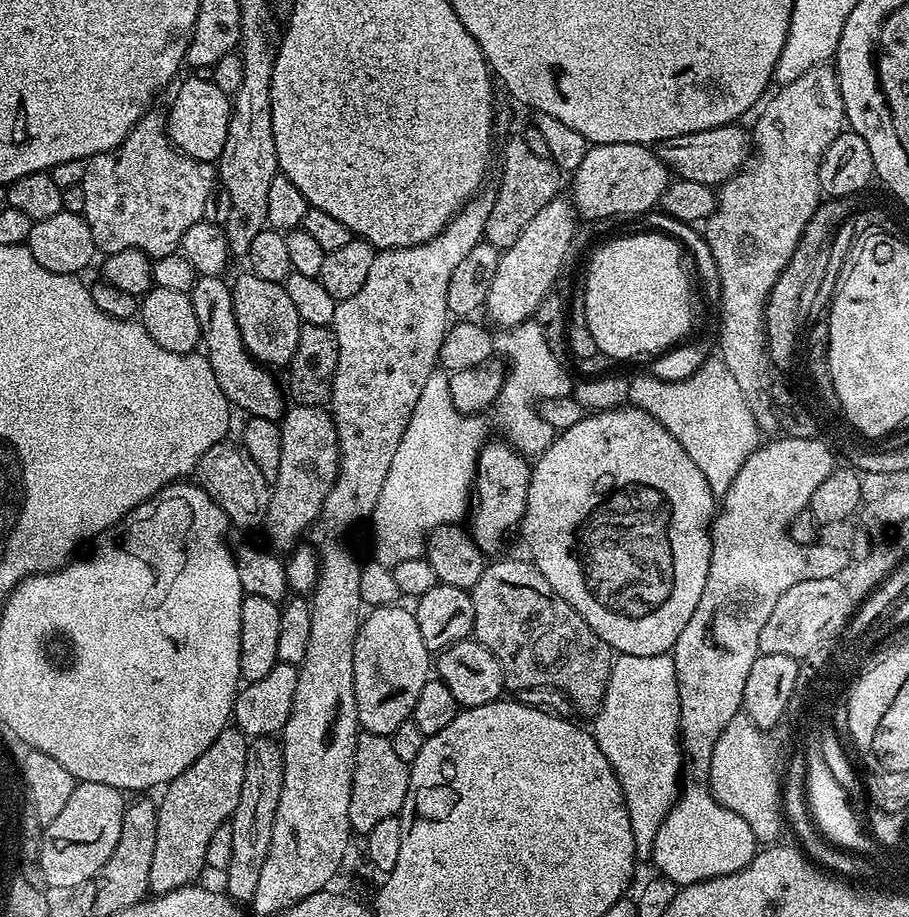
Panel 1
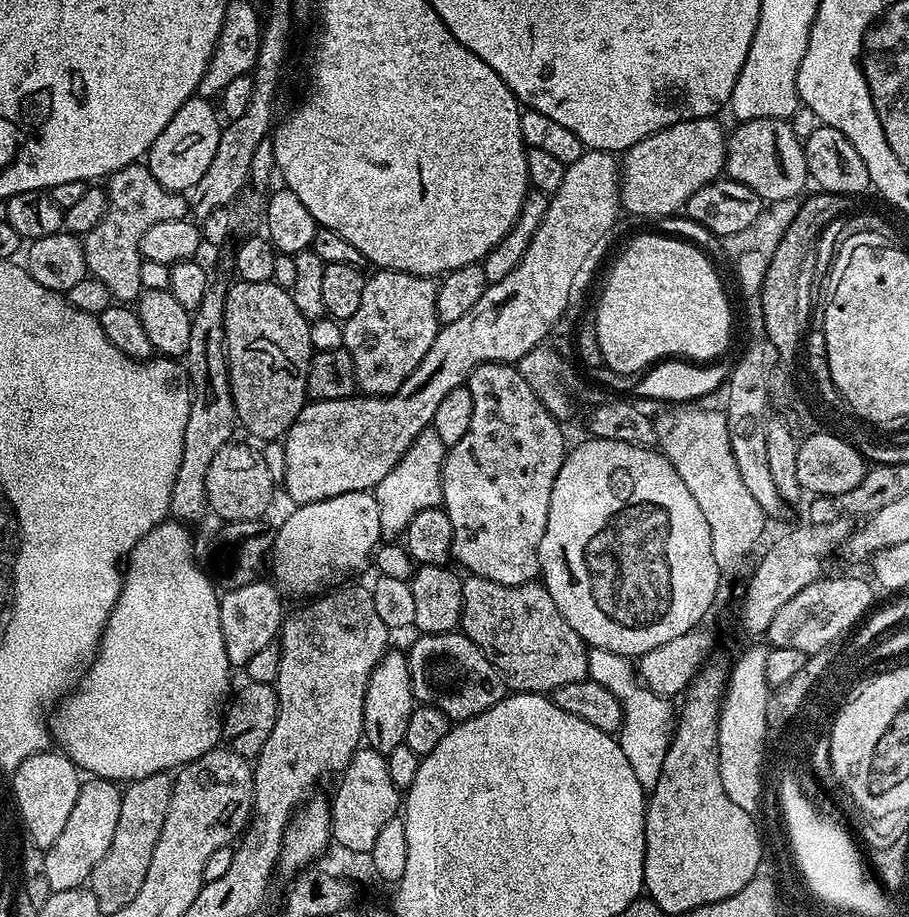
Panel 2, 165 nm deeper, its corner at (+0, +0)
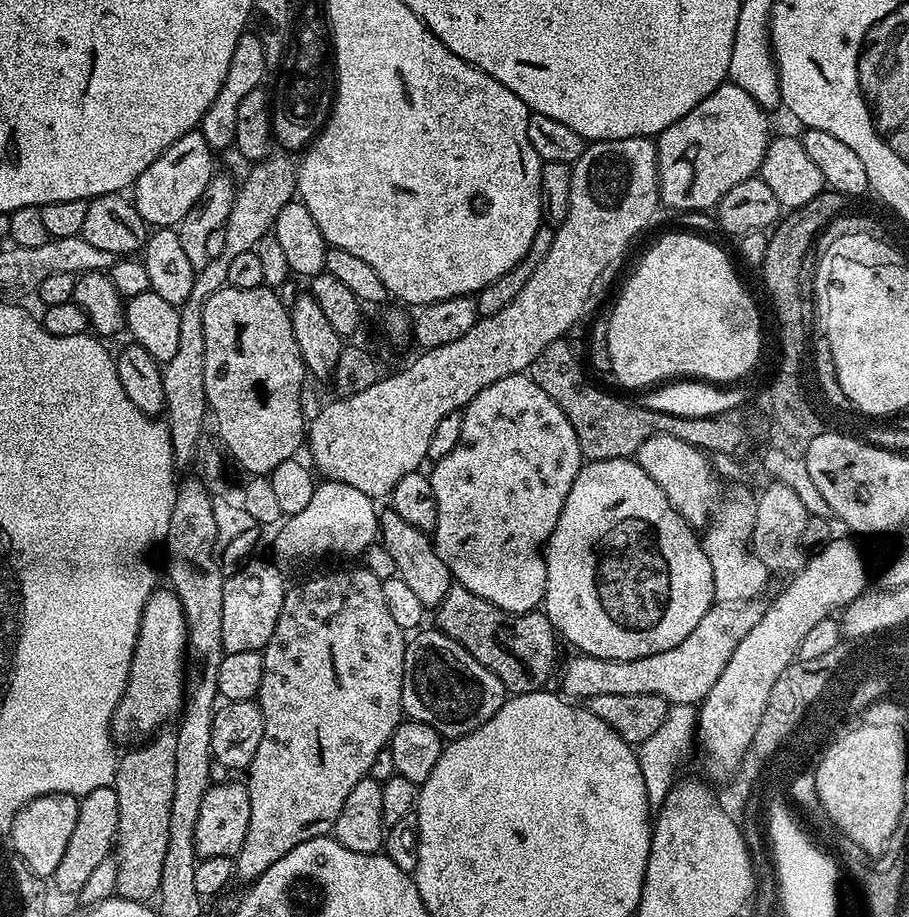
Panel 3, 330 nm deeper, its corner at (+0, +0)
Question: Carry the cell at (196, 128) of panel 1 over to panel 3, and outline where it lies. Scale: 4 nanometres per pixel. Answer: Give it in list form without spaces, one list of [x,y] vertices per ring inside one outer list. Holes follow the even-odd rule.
[[[199,130],[182,134],[178,142],[171,144],[161,156],[136,179],[134,185],[134,203],[138,214],[142,214],[144,223],[156,228],[170,228],[179,225],[182,218],[202,198],[202,190],[211,182],[214,153],[206,138]]]

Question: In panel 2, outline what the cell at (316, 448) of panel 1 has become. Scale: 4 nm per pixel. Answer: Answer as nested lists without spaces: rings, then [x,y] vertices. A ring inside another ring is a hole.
[[[585,150],[582,158],[578,158],[578,162],[565,167],[562,186],[558,186],[558,190],[549,199],[546,214],[542,218],[530,246],[526,246],[526,254],[522,254],[522,262],[518,266],[514,266],[514,270],[510,270],[510,274],[506,274],[506,278],[502,278],[496,284],[489,284],[488,289],[482,294],[482,298],[478,298],[478,302],[474,302],[474,306],[470,306],[470,311],[467,314],[462,314],[462,318],[458,318],[458,322],[450,322],[441,327],[440,333],[434,338],[434,346],[430,346],[426,358],[422,358],[422,362],[418,362],[414,374],[410,374],[410,378],[406,378],[406,382],[402,382],[402,386],[398,386],[398,390],[394,390],[394,394],[389,396],[353,394],[341,400],[314,400],[305,403],[304,409],[298,414],[296,421],[288,427],[288,431],[282,440],[284,453],[286,454],[286,474],[282,481],[282,487],[288,491],[289,498],[293,500],[292,504],[299,506],[322,502],[324,499],[334,498],[335,495],[350,494],[351,491],[366,492],[376,489],[378,482],[382,482],[382,478],[386,478],[386,474],[390,474],[390,470],[394,470],[394,466],[398,466],[402,454],[406,454],[406,450],[410,450],[414,438],[418,438],[418,434],[429,431],[434,413],[438,411],[442,398],[446,398],[446,394],[450,394],[450,390],[465,387],[468,376],[479,364],[502,363],[515,365],[526,354],[530,354],[530,350],[541,347],[549,339],[553,326],[567,313],[564,311],[568,308],[568,299],[572,296],[572,287],[576,284],[576,275],[583,270],[588,255],[595,250],[596,243],[615,226],[616,219],[619,216],[622,216],[622,205],[620,202],[620,164],[617,157],[611,152]]]

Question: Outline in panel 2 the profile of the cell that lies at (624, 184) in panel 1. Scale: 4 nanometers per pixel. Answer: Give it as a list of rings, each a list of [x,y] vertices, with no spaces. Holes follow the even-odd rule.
[[[711,116],[683,120],[642,138],[642,142],[623,153],[620,164],[620,202],[623,211],[632,216],[675,217],[694,190],[717,179],[724,172],[728,149],[726,128],[724,132],[718,121]]]

